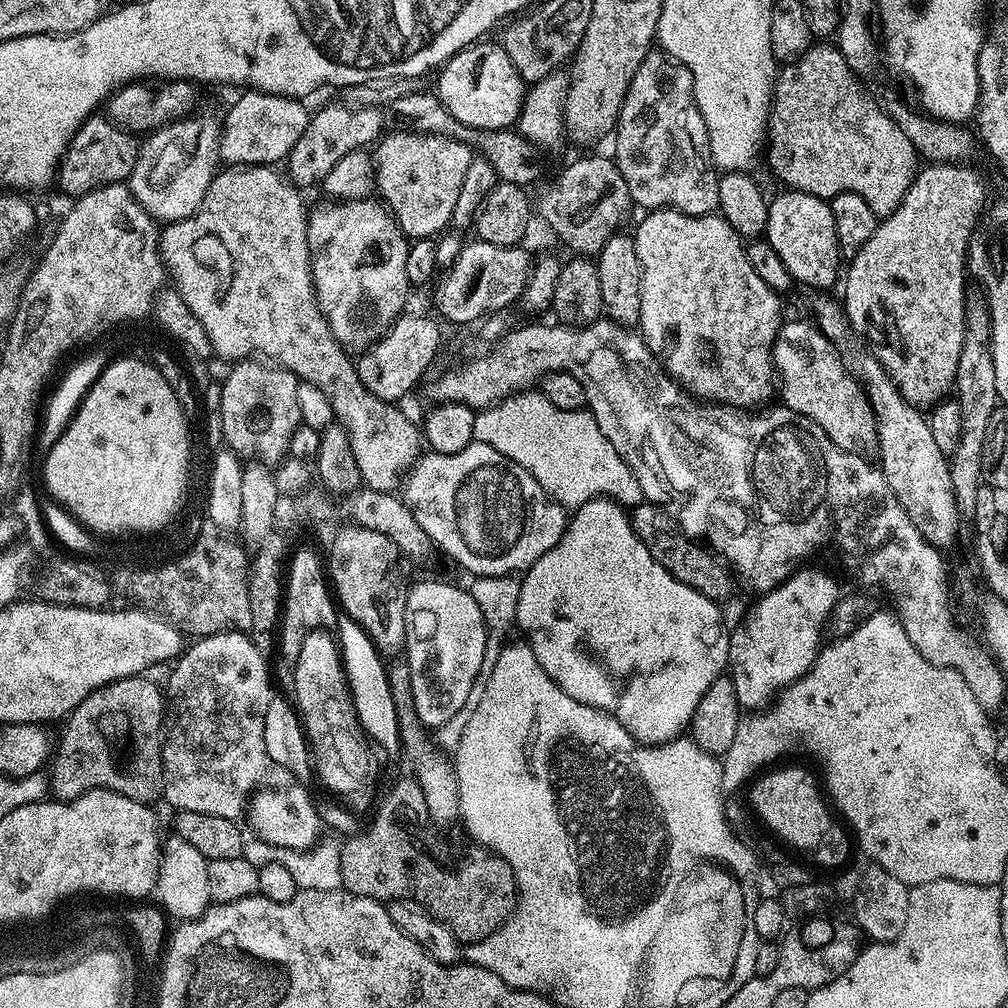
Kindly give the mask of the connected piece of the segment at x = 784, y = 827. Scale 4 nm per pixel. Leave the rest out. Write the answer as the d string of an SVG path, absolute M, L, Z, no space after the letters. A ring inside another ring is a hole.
M775 768L768 770L773 770L773 772L765 771L751 785L753 786L752 804L756 807L757 814L764 819L765 826L774 835L781 836L786 843L793 844L796 848L814 850L818 846L818 841L822 839L822 834L826 834L830 823L829 805L826 803L825 793L818 780L818 785L816 785L815 778L806 769ZM824 800L826 805L824 805Z

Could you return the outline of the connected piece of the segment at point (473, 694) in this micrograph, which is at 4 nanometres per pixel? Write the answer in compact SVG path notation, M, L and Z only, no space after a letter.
M481 576L475 577L472 583L474 585L469 585L468 591L475 602L478 603L478 608L482 612L484 626L487 630L486 645L482 652L481 665L478 666L477 675L474 677L473 685L470 686L469 695L467 695L465 703L449 721L444 722L442 727L436 730L437 743L448 752L455 751L455 748L460 745L461 736L465 732L466 726L469 725L470 719L473 718L479 703L482 702L486 683L490 682L490 675L493 674L495 663L498 662L498 655L507 645L510 638L507 634L516 621L517 600L520 593L519 583L513 577Z

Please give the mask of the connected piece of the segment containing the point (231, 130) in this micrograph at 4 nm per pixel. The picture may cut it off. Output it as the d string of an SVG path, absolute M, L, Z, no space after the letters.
M248 90L228 108L224 125L218 128L218 156L228 166L276 166L287 161L290 150L302 130L306 130L309 109L304 109L299 99L275 96L269 92Z

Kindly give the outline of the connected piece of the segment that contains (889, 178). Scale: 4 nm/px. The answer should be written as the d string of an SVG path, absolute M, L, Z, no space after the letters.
M832 42L813 43L792 64L783 65L772 94L770 147L766 156L772 159L789 189L809 192L827 201L843 192L853 192L866 198L866 206L874 210L877 218L883 218L898 210L902 198L906 198L918 171L918 155L910 140L884 112L881 101L860 84L861 77L850 70L839 47Z

